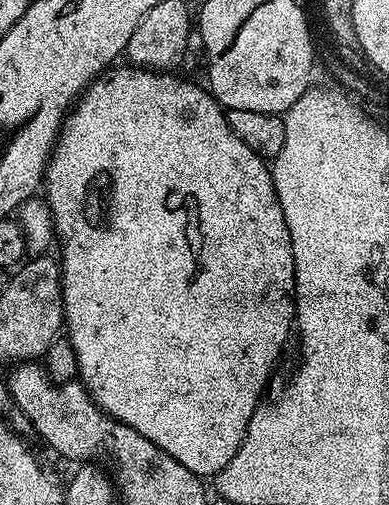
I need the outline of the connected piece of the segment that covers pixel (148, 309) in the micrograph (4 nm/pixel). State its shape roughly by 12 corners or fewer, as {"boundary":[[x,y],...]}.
{"boundary":[[131,65],[43,194],[88,396],[190,473],[296,321],[269,164]]}

